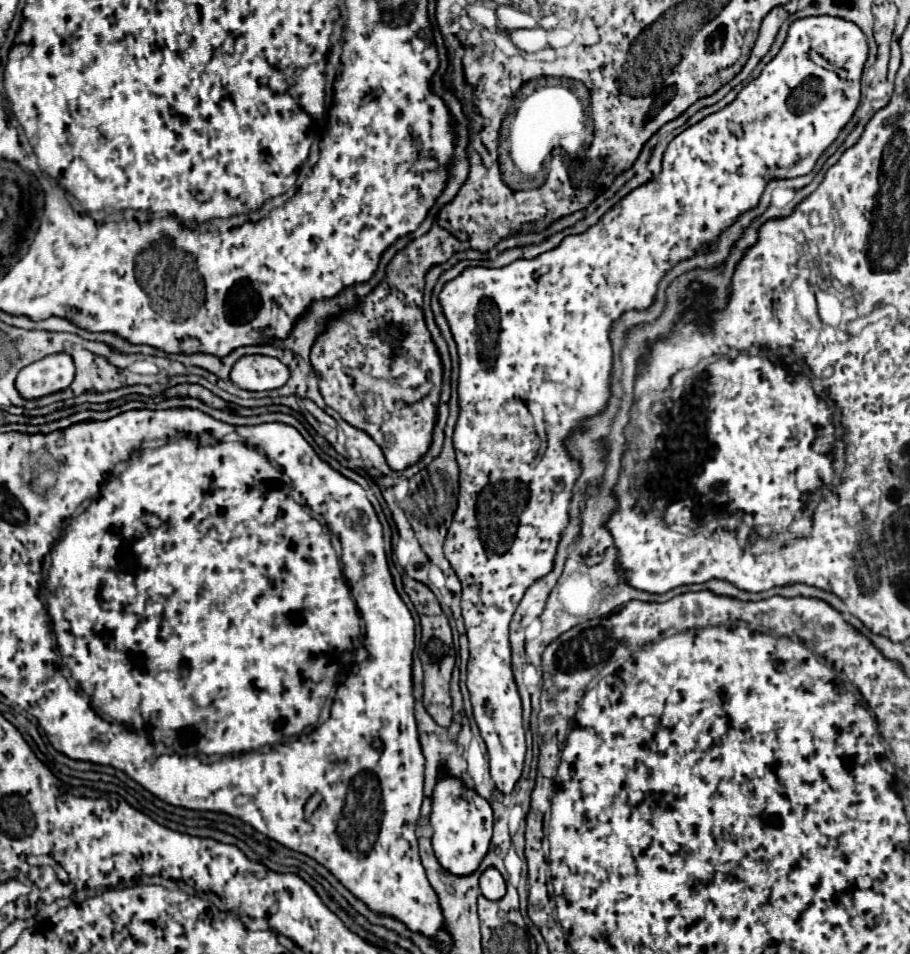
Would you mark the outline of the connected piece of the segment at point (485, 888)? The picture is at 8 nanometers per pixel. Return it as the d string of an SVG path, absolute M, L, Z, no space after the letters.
M487 867L481 873L479 887L481 887L481 893L491 901L497 901L497 899L501 899L505 895L505 879L495 867Z

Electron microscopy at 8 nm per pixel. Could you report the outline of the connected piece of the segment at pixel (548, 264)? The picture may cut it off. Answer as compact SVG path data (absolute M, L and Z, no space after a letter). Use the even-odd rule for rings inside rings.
M817 15L817 17L803 17L797 19L789 25L787 39L781 47L781 51L763 67L761 75L753 79L747 87L743 87L735 101L731 101L727 107L721 111L707 115L699 123L687 127L681 131L669 145L667 151L663 153L663 167L661 175L655 181L649 181L637 189L633 189L629 195L625 195L615 207L611 207L599 223L589 227L585 233L579 235L567 235L555 249L545 251L533 259L517 259L505 267L499 269L489 269L489 267L467 267L463 273L451 281L447 281L439 293L439 303L443 309L443 315L449 323L449 329L453 333L453 339L457 343L457 355L459 355L459 419L455 423L455 433L453 433L453 443L455 443L455 453L457 453L457 465L459 465L459 505L455 509L451 527L447 531L445 539L445 557L449 559L451 567L455 569L461 585L463 585L463 599L461 599L461 609L463 609L463 619L465 619L465 629L469 637L469 665L467 665L467 689L471 695L471 705L475 721L479 725L481 737L487 745L489 751L489 761L491 761L491 777L501 793L511 793L513 785L521 777L525 760L525 729L521 723L521 697L519 697L517 685L513 681L511 673L511 645L509 645L509 623L515 613L515 607L519 605L523 593L527 587L531 587L537 579L545 577L553 569L557 545L561 539L561 533L569 525L569 503L573 497L573 485L579 479L583 467L577 459L569 455L565 449L565 441L575 433L577 425L583 419L591 419L599 413L605 411L607 401L611 397L611 367L613 367L613 349L611 349L611 325L629 309L635 311L647 311L657 295L657 285L663 279L663 275L677 265L679 261L685 261L707 247L715 247L719 241L721 233L735 223L739 215L745 211L751 211L757 207L765 187L773 179L793 179L799 175L807 175L813 171L817 159L821 153L837 139L839 131L849 123L853 117L857 105L859 105L859 91L861 91L861 73L863 65L869 57L869 47L863 31L841 17L831 17L831 15ZM811 53L817 53L821 59L815 61ZM537 409L541 409L541 427L539 427L539 417Z

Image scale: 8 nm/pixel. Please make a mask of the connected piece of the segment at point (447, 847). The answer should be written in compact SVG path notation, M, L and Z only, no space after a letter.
M439 769L437 783L433 787L431 805L431 827L433 827L433 851L439 863L453 875L469 875L483 861L489 841L493 835L493 811L477 791L463 785L461 779L451 777L447 769Z

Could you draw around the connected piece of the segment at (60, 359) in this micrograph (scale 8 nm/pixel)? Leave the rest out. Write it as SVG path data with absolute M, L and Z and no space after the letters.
M69 353L47 355L25 367L15 385L25 399L37 399L61 389L67 389L75 377L75 365Z

